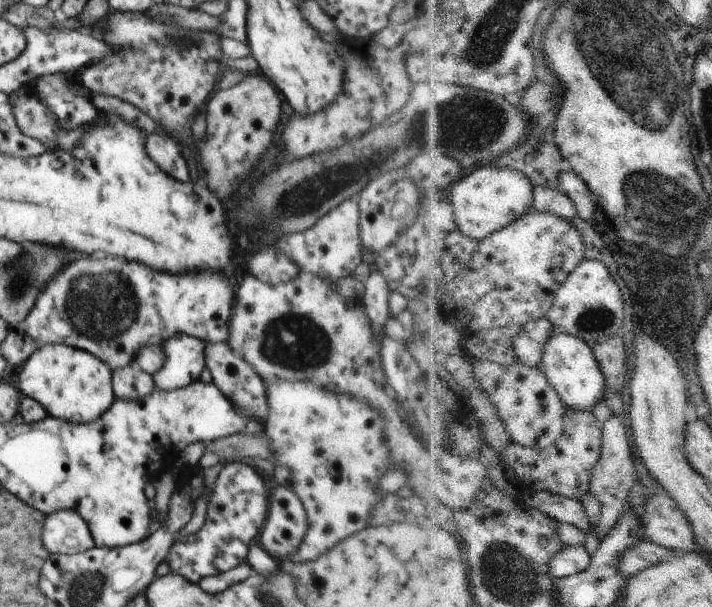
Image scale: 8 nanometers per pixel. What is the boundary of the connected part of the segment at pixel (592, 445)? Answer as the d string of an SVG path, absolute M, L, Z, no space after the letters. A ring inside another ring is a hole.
M569 409L565 424L565 435L556 446L541 452L522 454L522 445L512 443L506 454L506 462L516 472L518 481L532 486L534 492L546 489L550 496L564 495L583 498L591 492L595 466L603 453L603 423L590 411Z

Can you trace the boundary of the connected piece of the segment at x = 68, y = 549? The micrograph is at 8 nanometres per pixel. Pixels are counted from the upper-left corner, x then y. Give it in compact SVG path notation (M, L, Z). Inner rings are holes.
M74 510L50 513L42 533L50 554L73 555L95 547L95 540L84 519Z

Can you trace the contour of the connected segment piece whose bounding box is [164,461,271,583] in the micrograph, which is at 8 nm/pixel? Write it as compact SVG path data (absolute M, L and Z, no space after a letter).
M230 461L226 463L216 478L214 490L210 492L204 526L195 535L192 534L188 538L175 541L171 546L164 560L170 564L170 572L180 573L184 579L199 583L204 577L229 571L246 562L249 546L261 532L269 512L271 486L268 479L249 462Z

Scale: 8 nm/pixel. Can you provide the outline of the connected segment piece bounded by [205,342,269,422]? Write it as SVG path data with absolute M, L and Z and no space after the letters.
M205 342L205 366L210 370L213 383L218 390L225 394L244 416L266 422L269 417L269 400L265 382L240 355L236 354L225 342Z

